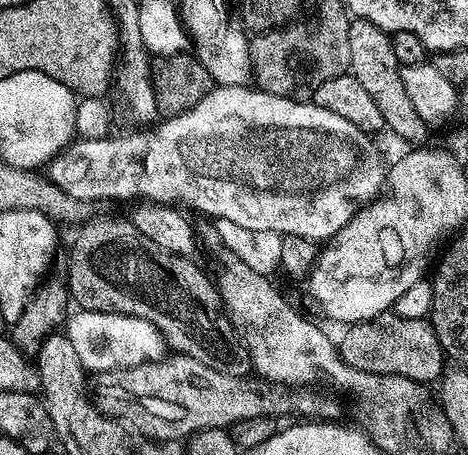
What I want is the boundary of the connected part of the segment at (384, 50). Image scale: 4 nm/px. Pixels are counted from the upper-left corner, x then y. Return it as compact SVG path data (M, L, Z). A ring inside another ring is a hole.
M354 18L349 29L351 59L350 74L357 79L361 87L372 96L381 110L384 126L390 129L411 147L424 146L431 129L419 112L415 110L401 79L401 68L397 55L394 54L390 34L376 27L367 20Z

